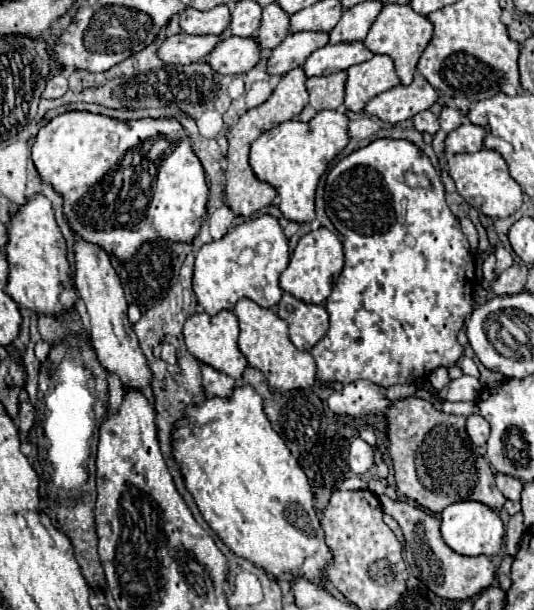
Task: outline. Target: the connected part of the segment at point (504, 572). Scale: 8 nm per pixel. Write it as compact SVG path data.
M504 555L502 557L502 563L498 567L498 581L500 581L500 589L502 591L508 591L510 587L510 565L512 565L512 557L510 555Z

